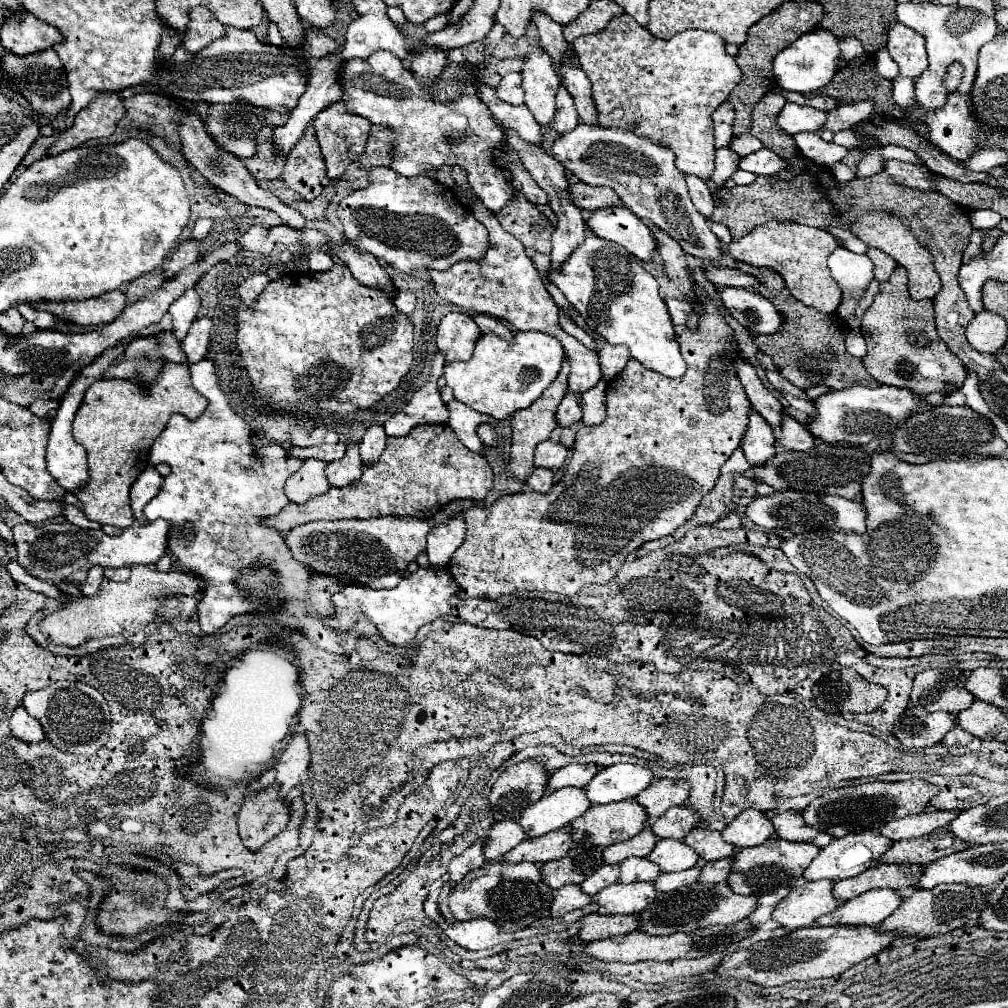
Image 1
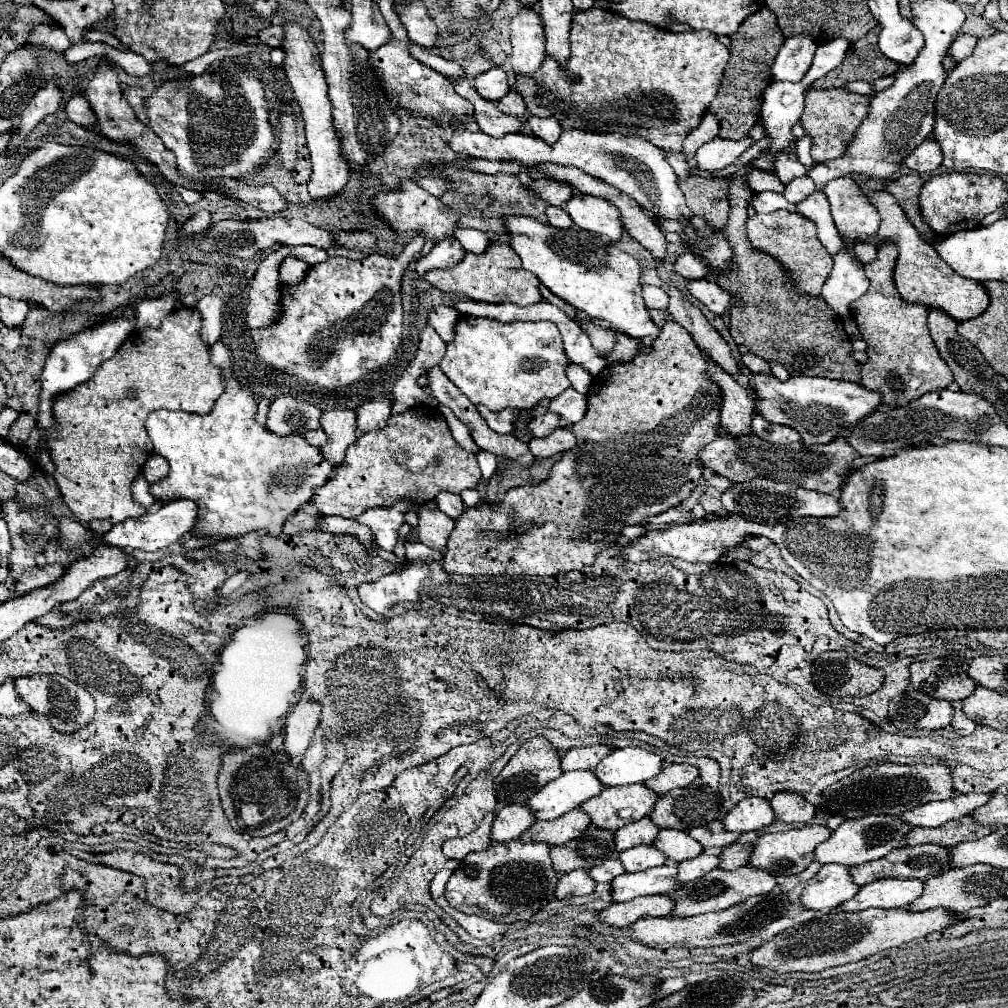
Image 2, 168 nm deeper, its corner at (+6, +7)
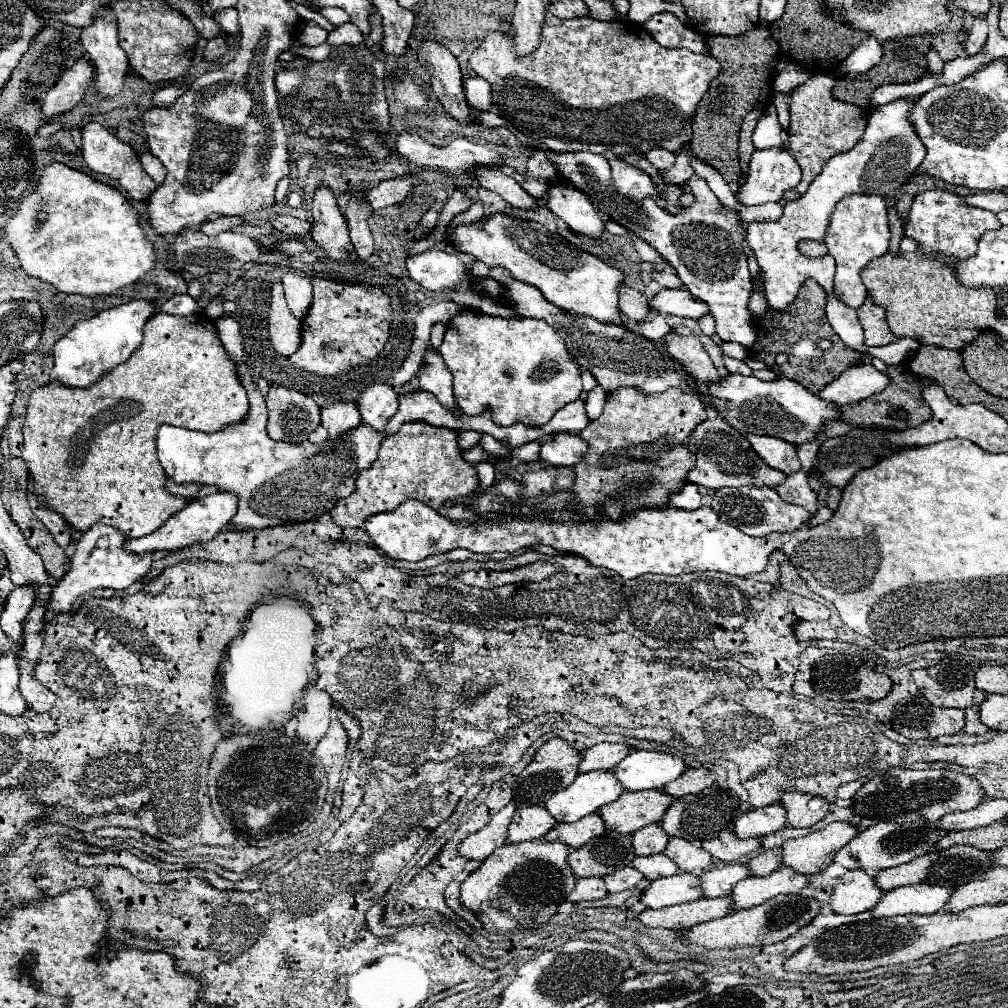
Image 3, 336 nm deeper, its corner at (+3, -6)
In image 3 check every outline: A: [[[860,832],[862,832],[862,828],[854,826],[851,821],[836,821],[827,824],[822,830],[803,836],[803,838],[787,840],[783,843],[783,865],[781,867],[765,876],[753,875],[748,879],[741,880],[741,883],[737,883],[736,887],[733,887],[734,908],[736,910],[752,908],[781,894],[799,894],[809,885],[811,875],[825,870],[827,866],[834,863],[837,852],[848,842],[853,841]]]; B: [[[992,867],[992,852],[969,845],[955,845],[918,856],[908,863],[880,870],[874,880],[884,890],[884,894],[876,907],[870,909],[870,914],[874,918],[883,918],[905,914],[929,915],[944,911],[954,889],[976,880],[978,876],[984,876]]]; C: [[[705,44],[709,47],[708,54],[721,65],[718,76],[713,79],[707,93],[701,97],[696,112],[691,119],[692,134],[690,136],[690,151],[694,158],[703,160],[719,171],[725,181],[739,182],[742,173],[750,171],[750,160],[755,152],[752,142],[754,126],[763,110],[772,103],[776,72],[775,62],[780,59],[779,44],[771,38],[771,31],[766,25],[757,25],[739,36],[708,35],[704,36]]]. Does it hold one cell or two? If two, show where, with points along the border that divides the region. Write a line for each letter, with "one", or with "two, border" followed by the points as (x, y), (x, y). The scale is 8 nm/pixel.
A: two, border (783, 865), (788, 865), (796, 871), (810, 876)
B: two, border (953, 889), (950, 886), (937, 883), (922, 882), (901, 885), (884, 891)
C: two, border (762, 110), (753, 109), (741, 121), (738, 151), (742, 172)

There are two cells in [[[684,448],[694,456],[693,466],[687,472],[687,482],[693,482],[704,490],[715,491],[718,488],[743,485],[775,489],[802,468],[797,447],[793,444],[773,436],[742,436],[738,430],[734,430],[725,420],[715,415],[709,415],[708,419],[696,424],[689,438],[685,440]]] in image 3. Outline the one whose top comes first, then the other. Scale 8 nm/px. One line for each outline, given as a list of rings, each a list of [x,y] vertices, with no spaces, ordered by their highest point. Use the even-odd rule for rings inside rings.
[[[709,415],[708,419],[696,424],[689,438],[684,442],[684,448],[693,453],[694,463],[687,472],[687,482],[697,484],[701,489],[718,490],[724,487],[741,487],[753,485],[758,488],[774,488],[784,482],[788,476],[777,471],[758,459],[750,447],[746,436],[739,434],[722,418]]]
[[[746,435],[758,459],[788,477],[801,470],[797,447],[786,440],[766,435]]]

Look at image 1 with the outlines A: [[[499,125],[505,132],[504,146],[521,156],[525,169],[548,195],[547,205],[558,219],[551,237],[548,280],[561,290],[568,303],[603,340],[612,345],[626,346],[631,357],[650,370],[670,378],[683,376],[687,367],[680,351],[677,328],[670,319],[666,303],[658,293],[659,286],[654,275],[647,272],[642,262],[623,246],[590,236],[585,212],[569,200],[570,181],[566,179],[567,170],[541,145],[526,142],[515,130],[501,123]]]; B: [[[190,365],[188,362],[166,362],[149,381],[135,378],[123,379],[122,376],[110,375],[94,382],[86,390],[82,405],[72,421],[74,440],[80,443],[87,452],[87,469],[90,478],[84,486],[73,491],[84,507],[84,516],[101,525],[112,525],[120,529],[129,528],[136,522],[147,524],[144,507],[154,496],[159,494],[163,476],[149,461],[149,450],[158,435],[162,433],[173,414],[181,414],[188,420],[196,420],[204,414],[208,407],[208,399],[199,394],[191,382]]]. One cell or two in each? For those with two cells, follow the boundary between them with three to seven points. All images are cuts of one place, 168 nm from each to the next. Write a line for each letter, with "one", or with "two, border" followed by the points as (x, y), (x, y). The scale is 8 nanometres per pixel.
A: two, border (589, 235), (557, 268), (551, 268)
B: two, border (151, 465), (135, 478), (129, 489), (129, 505), (135, 519)

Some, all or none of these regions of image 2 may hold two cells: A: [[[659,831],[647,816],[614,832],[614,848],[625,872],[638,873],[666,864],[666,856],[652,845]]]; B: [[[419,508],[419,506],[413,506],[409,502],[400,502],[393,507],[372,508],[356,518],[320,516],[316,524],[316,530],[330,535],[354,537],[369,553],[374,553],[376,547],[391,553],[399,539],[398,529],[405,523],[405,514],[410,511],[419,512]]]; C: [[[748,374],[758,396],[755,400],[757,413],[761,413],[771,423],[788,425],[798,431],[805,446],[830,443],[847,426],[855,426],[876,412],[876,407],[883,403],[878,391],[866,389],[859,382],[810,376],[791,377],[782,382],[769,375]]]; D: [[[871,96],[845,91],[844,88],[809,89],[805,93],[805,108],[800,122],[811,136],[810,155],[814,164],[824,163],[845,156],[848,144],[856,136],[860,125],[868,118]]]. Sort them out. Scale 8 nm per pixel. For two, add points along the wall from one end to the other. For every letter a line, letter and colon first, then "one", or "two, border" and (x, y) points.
A: two, border (651, 844), (631, 846), (619, 852)
B: two, border (354, 518), (371, 530), (377, 546)
C: one
D: one

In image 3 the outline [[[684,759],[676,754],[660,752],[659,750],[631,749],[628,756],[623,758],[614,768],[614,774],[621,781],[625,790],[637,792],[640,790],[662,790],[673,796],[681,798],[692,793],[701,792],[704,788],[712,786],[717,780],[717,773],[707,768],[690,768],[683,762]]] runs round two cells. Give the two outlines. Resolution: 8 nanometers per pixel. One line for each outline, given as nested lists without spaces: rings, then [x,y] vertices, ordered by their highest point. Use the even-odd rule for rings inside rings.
[[[631,749],[614,768],[614,774],[625,790],[662,790],[665,785],[686,772],[684,759],[659,750]]]
[[[688,767],[677,780],[665,785],[663,792],[675,799],[681,798],[681,796],[701,792],[704,788],[712,786],[717,778],[717,773],[707,768]]]

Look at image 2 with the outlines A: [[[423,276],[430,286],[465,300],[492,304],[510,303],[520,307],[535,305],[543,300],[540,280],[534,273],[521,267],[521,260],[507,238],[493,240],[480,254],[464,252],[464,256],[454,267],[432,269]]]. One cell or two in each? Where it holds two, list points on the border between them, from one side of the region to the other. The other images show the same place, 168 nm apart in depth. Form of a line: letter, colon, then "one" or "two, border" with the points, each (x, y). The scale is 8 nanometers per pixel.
A: one

